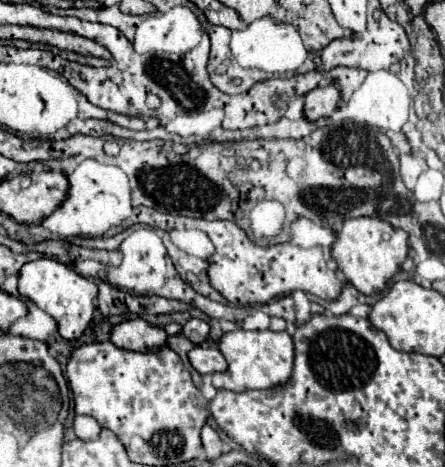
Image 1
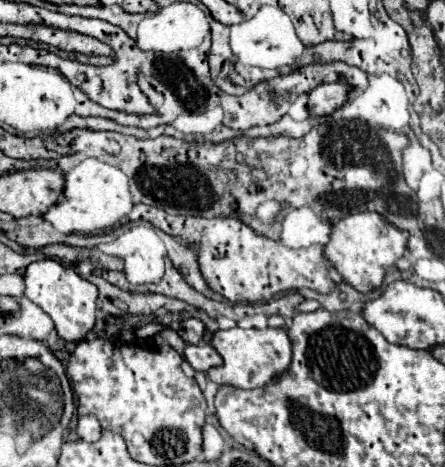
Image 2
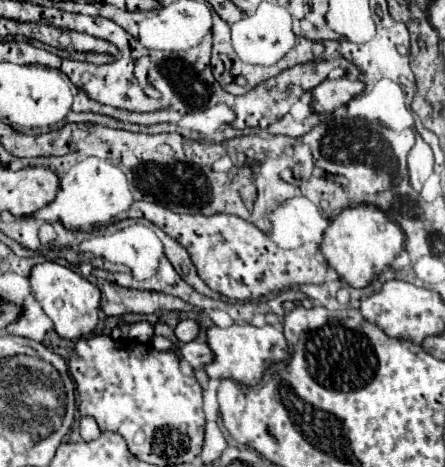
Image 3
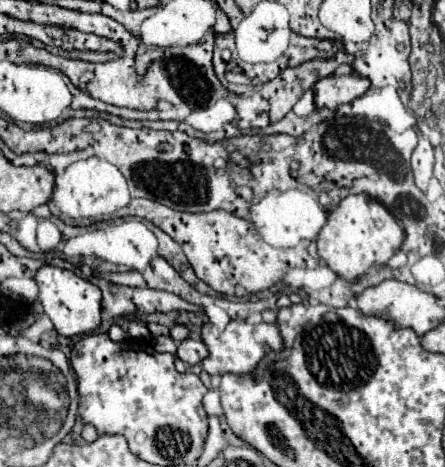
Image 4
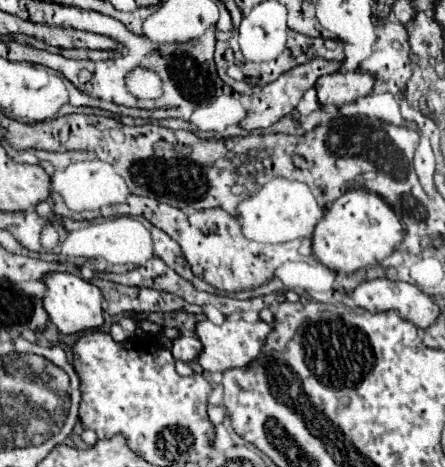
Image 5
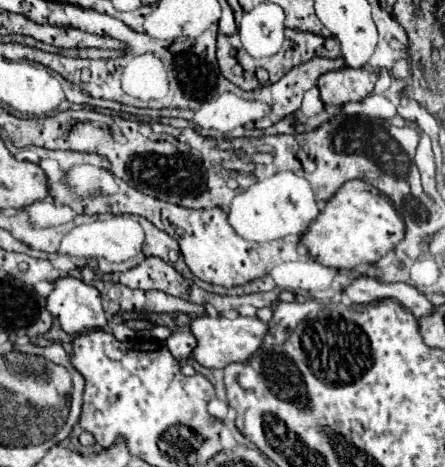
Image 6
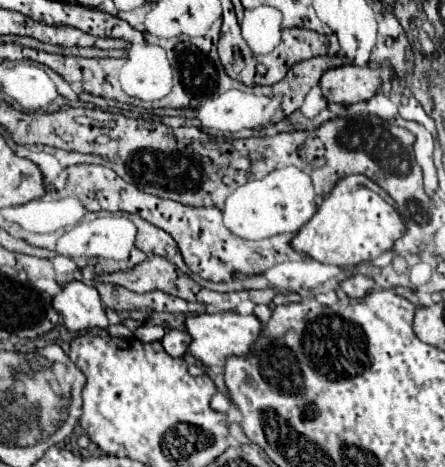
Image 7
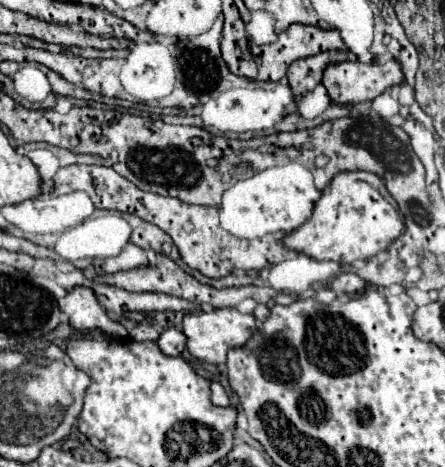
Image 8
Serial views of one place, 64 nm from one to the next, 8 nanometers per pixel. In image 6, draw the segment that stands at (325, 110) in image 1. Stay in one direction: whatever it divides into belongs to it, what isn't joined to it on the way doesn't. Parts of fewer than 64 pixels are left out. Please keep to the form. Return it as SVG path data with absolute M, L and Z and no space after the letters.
M340 68L320 76L318 88L324 104L344 106L348 102L360 102L372 94L378 80L378 72L370 68Z

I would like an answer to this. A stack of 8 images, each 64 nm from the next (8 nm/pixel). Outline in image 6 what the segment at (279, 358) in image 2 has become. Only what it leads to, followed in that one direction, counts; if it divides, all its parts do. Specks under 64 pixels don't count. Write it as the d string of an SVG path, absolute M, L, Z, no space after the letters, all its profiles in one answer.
M198 316L190 324L190 332L198 340L196 348L192 350L192 356L198 360L198 364L202 364L206 368L224 368L230 362L248 360L258 350L258 346L262 344L262 338L266 334L266 324L262 320L258 320L256 316L254 318L244 318L244 316L236 316L236 318Z

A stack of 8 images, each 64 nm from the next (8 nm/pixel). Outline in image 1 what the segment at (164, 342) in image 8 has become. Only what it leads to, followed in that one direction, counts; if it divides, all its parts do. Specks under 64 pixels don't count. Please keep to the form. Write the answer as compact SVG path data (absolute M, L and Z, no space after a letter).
M196 346L188 352L188 360L192 368L200 374L212 374L212 372L222 372L228 364L222 356L222 352L216 346Z

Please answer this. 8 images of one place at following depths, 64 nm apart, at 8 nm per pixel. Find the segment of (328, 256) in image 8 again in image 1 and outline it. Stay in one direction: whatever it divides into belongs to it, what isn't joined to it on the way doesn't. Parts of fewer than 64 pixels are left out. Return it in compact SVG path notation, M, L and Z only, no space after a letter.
M370 216L344 220L342 230L336 232L336 242L330 248L330 256L338 264L338 270L342 270L346 280L366 296L384 290L386 280L400 270L400 264L404 262L406 254L408 254L408 232L394 228L392 224L384 224L384 220L380 218Z

